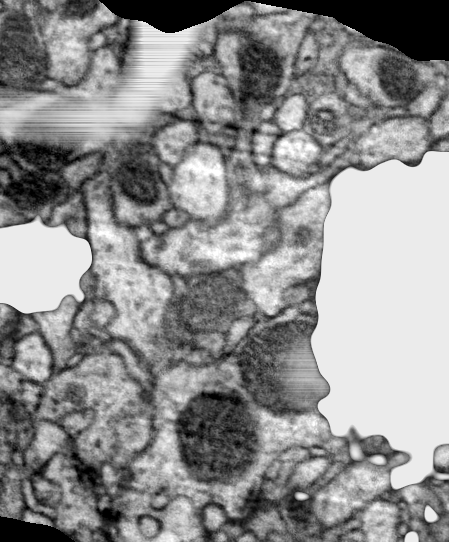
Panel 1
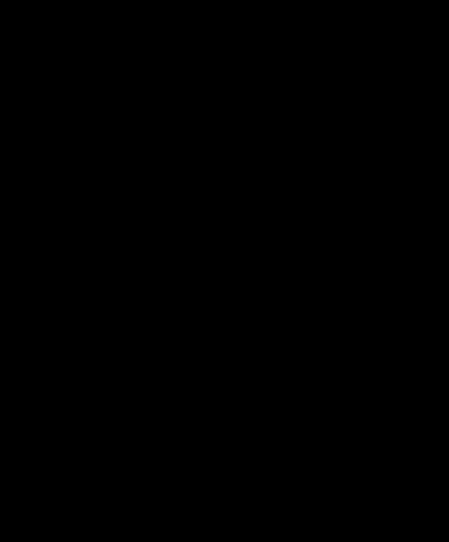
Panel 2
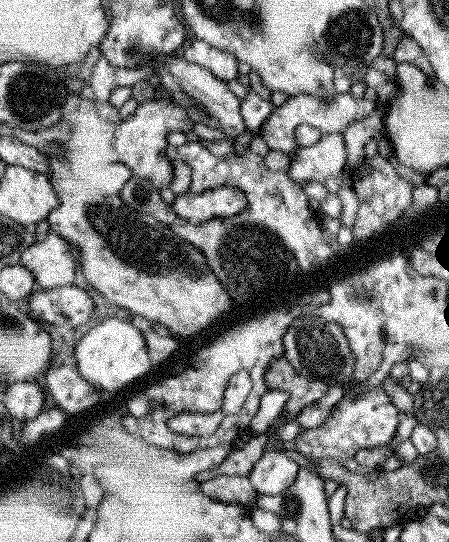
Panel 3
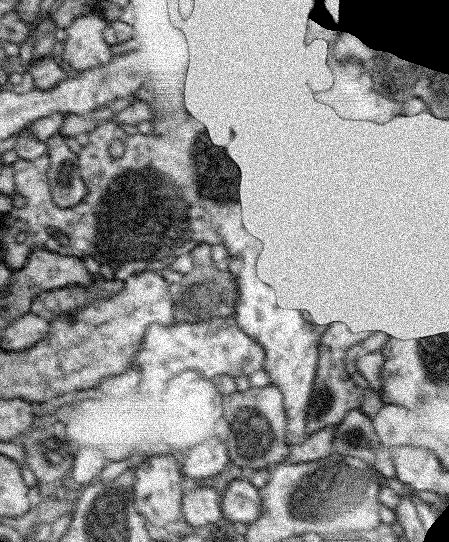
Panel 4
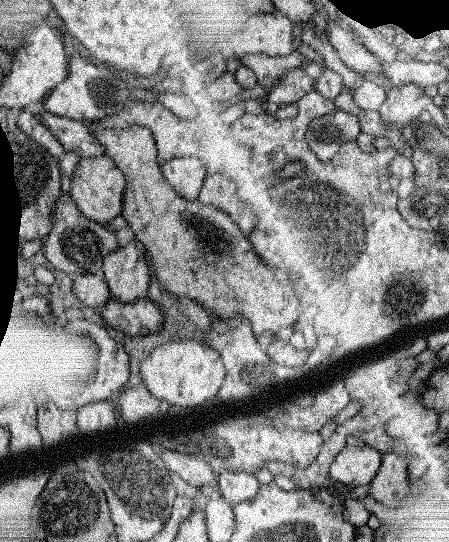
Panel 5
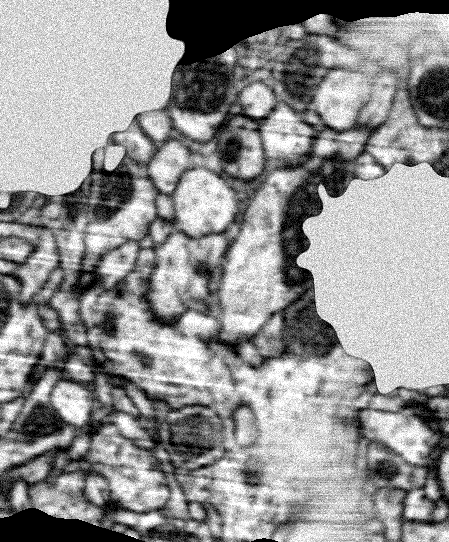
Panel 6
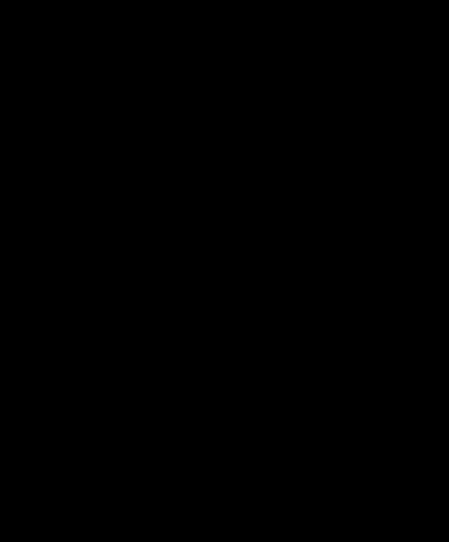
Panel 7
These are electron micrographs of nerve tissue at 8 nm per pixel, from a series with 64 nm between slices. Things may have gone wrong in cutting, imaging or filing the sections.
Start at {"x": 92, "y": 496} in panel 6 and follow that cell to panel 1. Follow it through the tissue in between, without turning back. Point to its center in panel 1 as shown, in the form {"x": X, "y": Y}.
{"x": 47, "y": 492}

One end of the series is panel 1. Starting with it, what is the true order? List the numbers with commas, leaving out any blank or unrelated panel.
1, 4, 5, 3, 6

